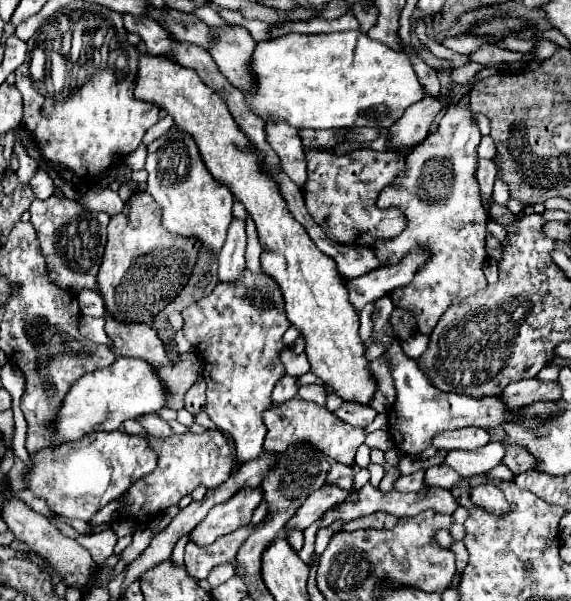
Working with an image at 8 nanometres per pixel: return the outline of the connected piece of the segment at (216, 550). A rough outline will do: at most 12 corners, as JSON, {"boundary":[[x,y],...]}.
{"boundary":[[262,523],[222,535],[208,547],[186,545],[188,573],[206,579],[212,567],[232,561],[246,535]]}

